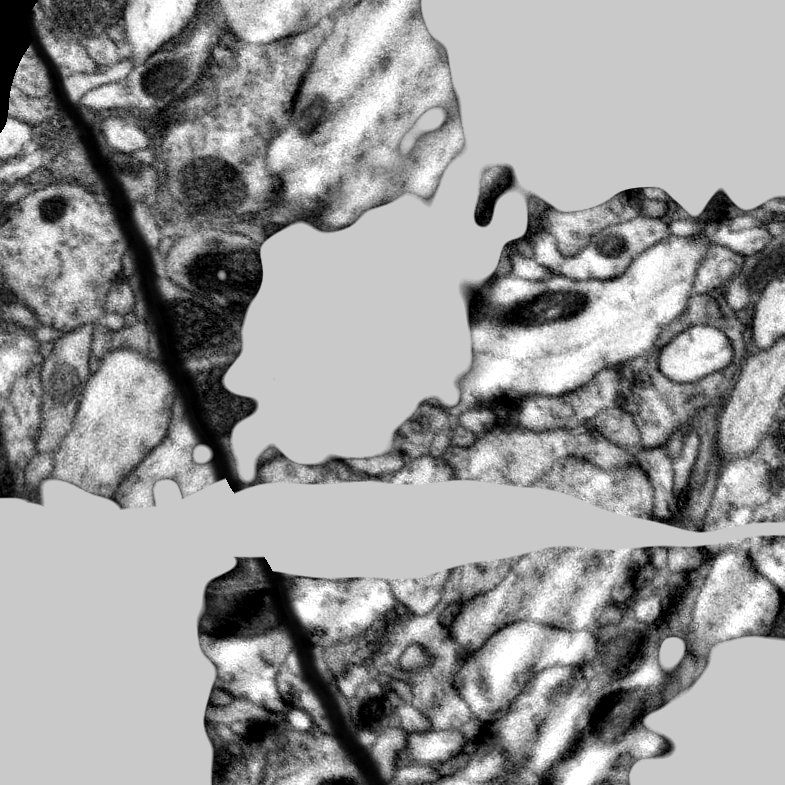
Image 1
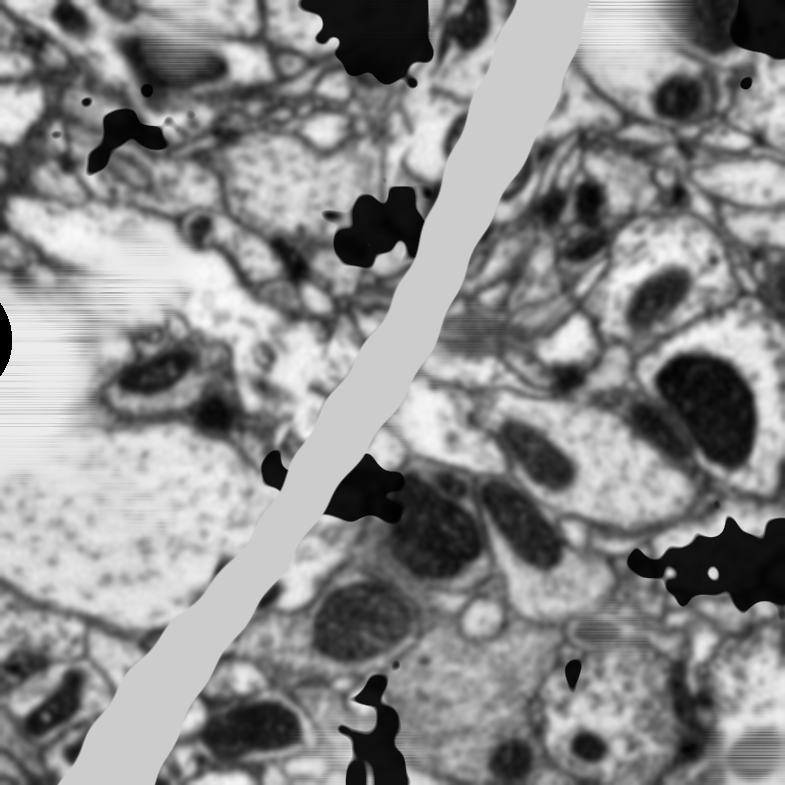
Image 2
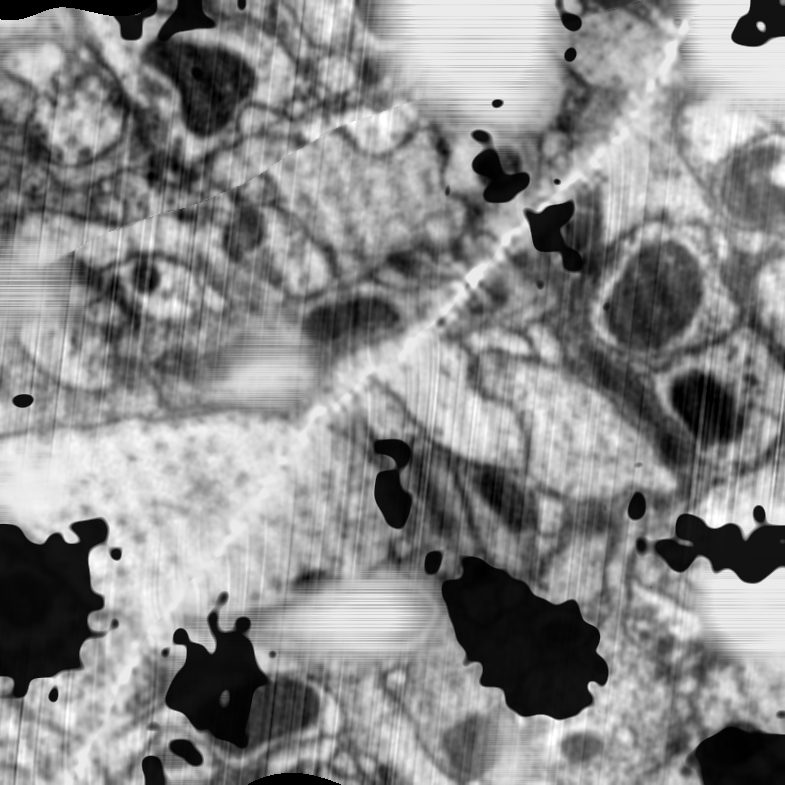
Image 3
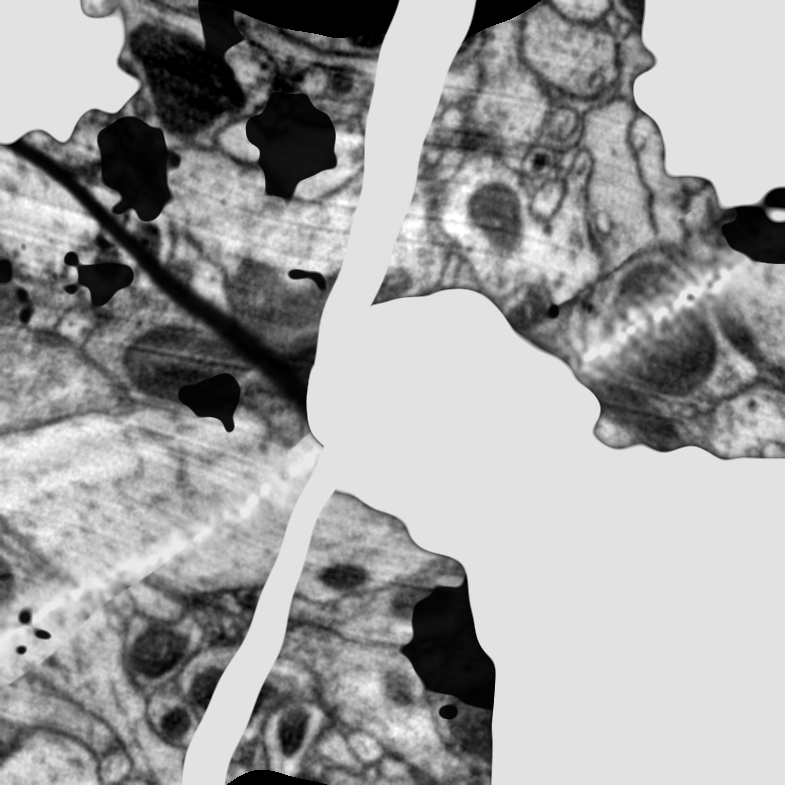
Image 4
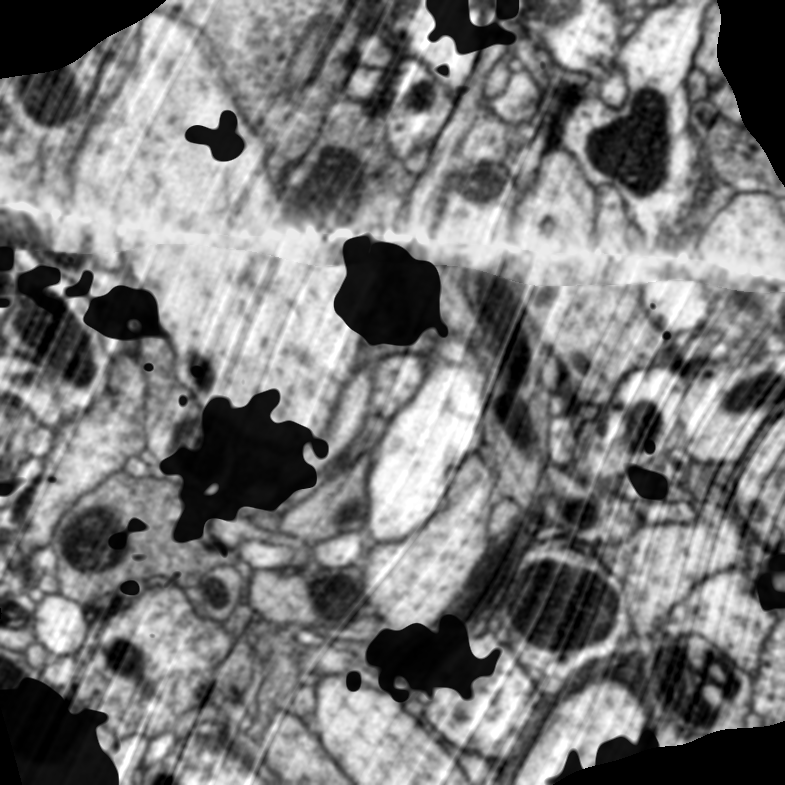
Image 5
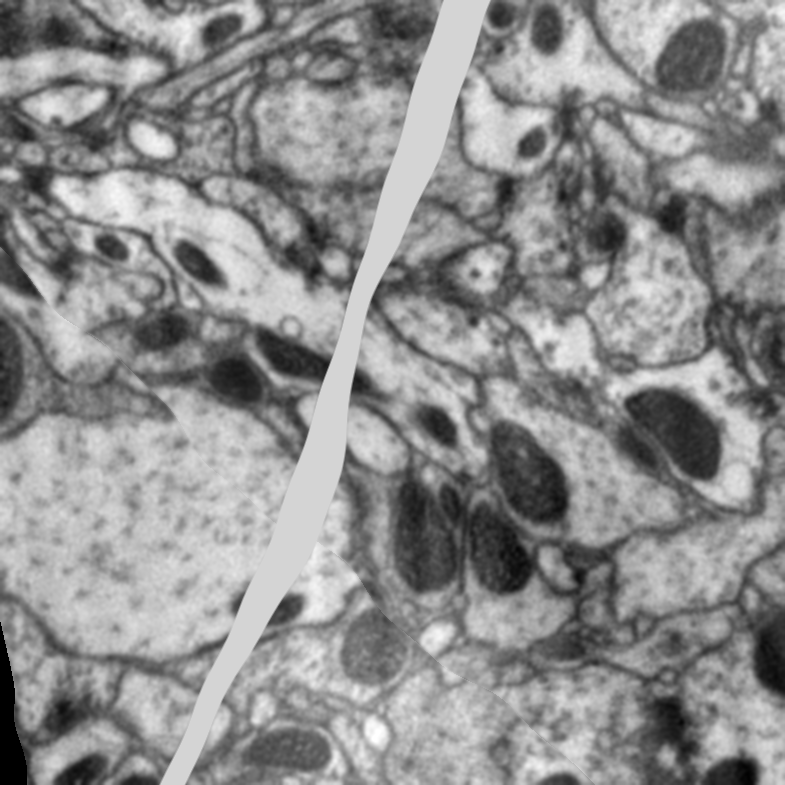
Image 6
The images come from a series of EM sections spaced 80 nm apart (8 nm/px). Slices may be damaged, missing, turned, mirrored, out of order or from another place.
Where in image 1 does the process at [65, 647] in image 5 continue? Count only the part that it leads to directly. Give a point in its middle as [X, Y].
[0, 139]

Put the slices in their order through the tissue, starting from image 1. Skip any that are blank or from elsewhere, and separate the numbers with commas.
1, 6, 2, 3, 5, 4

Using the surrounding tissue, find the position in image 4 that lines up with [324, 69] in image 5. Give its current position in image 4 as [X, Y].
[38, 355]

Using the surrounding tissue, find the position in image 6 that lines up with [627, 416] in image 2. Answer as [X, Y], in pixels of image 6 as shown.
[606, 433]

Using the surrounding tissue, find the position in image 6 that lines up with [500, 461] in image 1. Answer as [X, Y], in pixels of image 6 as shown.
[353, 217]

